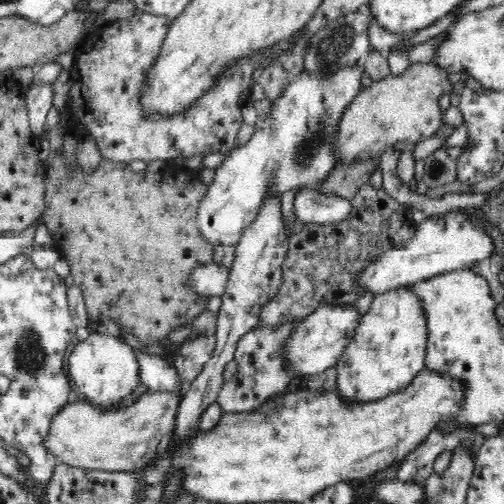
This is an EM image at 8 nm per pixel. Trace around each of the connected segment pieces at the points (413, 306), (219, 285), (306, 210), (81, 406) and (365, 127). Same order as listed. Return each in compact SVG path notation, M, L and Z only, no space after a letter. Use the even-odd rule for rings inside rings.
M411 285L375 295L368 312L360 318L352 343L337 362L337 390L348 401L373 401L402 390L425 367L428 350L428 317L422 297Z
M211 262L203 268L192 271L192 285L196 291L206 297L222 296L229 279L230 269Z
M315 190L296 195L294 214L302 223L333 224L350 217L354 209L353 199Z
M184 388L168 390L148 389L140 394L130 406L122 406L112 412L104 412L92 403L80 397L74 397L56 414L52 420L52 428L48 434L46 445L56 455L58 463L66 463L81 469L106 470L108 472L131 472L142 474L148 470L156 456L160 455L163 445L167 444L173 430L176 428L176 414L185 394Z
M436 60L409 63L400 76L388 75L360 91L356 100L340 122L340 132L336 140L336 157L339 162L352 159L378 157L396 142L421 142L438 134L444 128L444 110L440 100L450 96L454 84L450 80L451 71L444 69Z

